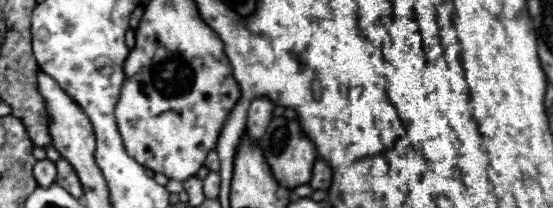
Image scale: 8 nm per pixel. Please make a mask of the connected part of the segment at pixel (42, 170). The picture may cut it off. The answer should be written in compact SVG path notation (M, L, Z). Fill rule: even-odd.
M41 160L41 162L37 162L35 168L33 168L33 176L35 176L35 180L37 180L39 186L43 186L43 188L51 186L51 184L55 182L55 178L57 178L55 164L53 164L51 160Z

